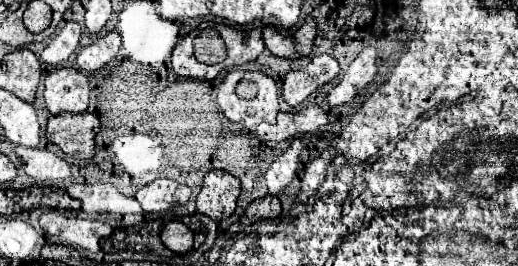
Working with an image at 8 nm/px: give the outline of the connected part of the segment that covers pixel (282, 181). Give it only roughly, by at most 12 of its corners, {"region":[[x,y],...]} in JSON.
{"region":[[300,139],[270,161],[264,173],[270,195],[296,175],[304,143]]}

